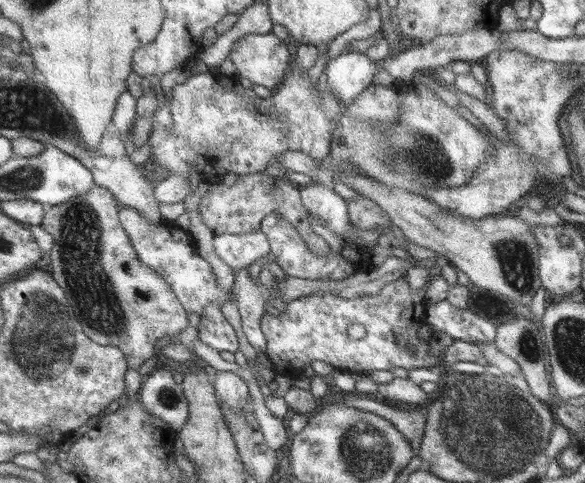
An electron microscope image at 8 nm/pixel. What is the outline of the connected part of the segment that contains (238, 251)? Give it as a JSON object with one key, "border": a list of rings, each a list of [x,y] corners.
{"border":[[[262,231],[244,234],[219,234],[213,236],[216,254],[233,269],[248,269],[260,258],[270,252],[266,233]]]}

